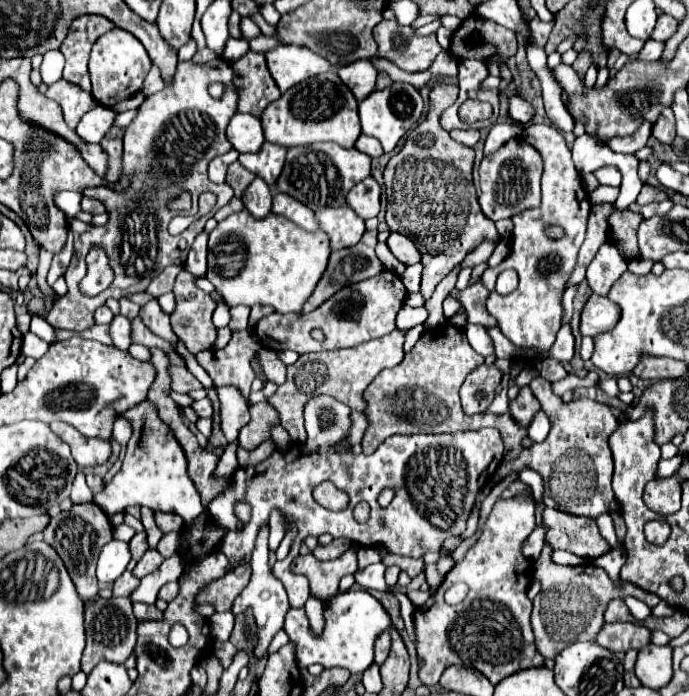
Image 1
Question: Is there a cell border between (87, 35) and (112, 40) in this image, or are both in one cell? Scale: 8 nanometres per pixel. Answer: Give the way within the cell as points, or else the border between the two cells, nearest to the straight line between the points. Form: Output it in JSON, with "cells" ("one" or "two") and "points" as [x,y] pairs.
{"cells":"two","points":[[91,92],[92,83],[88,70],[91,49],[101,35],[113,30],[116,26]]}

